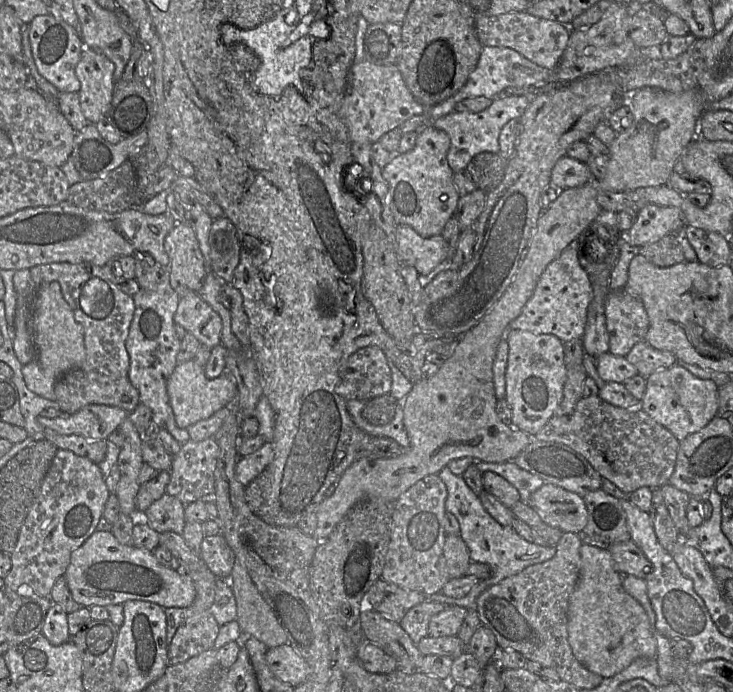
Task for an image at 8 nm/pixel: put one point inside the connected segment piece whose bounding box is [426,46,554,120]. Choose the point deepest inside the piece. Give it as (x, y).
(498, 68)

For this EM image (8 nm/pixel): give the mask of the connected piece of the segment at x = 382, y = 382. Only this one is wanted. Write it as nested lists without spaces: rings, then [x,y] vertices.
[[[368,346],[348,358],[335,391],[346,400],[370,400],[390,394],[391,383],[386,355],[379,347]]]

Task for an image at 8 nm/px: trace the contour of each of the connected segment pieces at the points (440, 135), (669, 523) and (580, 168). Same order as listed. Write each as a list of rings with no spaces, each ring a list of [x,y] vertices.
[[[431,123],[418,130],[413,149],[405,153],[393,154],[388,164],[382,169],[383,177],[388,186],[387,204],[396,223],[412,227],[424,238],[441,235],[446,223],[458,210],[461,195],[454,184],[455,172],[447,160],[449,148],[450,138],[448,134],[435,128]]]
[[[653,488],[652,504],[649,511],[659,543],[671,554],[679,534],[665,505],[660,488]]]
[[[568,155],[555,164],[551,184],[559,190],[582,186],[593,179],[592,173],[585,162]]]

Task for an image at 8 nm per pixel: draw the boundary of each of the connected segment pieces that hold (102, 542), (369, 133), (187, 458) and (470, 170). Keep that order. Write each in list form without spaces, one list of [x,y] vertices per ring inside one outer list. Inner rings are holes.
[[[96,530],[75,549],[64,577],[73,600],[87,608],[123,605],[131,600],[153,602],[162,608],[187,608],[196,597],[188,575],[161,565],[152,551],[119,543],[110,531]]]
[[[365,59],[352,65],[340,111],[352,143],[379,142],[384,134],[400,128],[408,119],[424,111],[425,107],[411,94],[396,64],[379,65]]]
[[[214,438],[201,441],[189,439],[182,444],[179,452],[172,456],[170,480],[166,486],[166,494],[178,498],[183,504],[213,497],[215,490],[215,470],[218,462],[218,443]]]
[[[482,152],[471,160],[465,172],[477,188],[488,193],[503,180],[507,161],[499,154]]]

